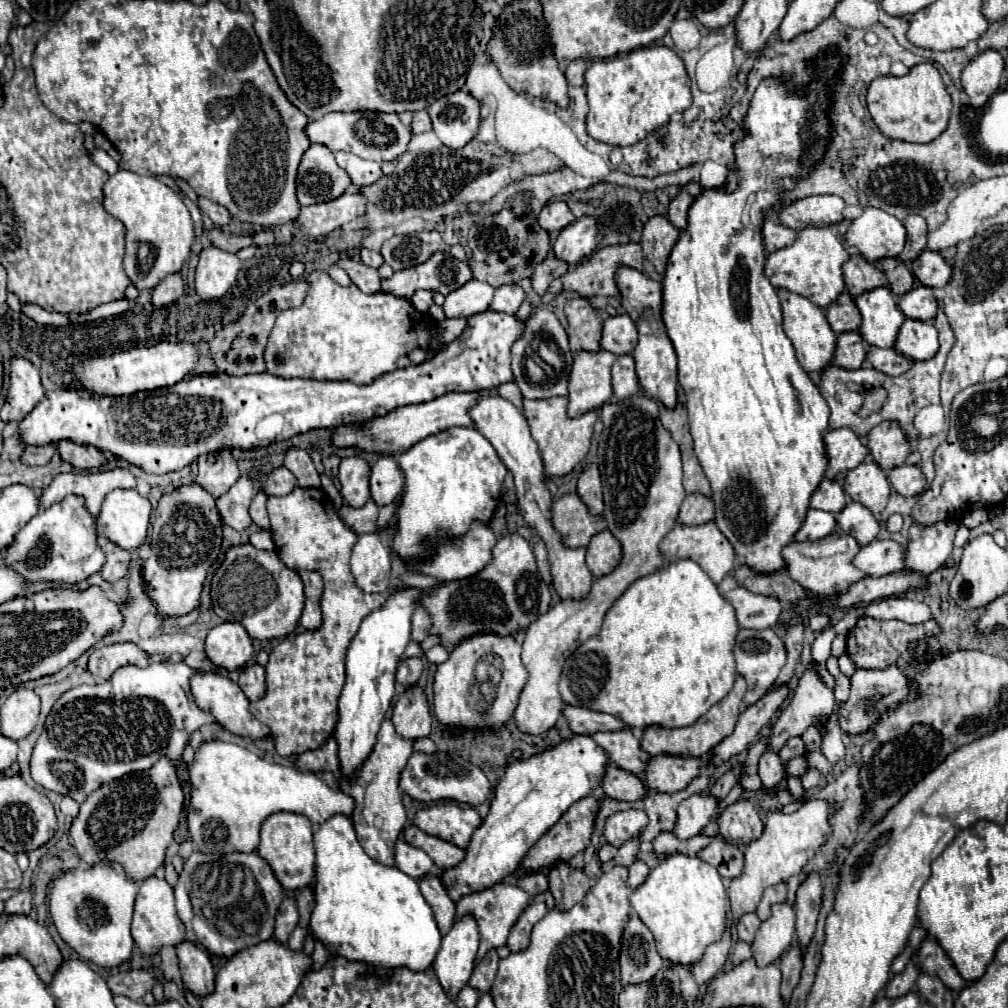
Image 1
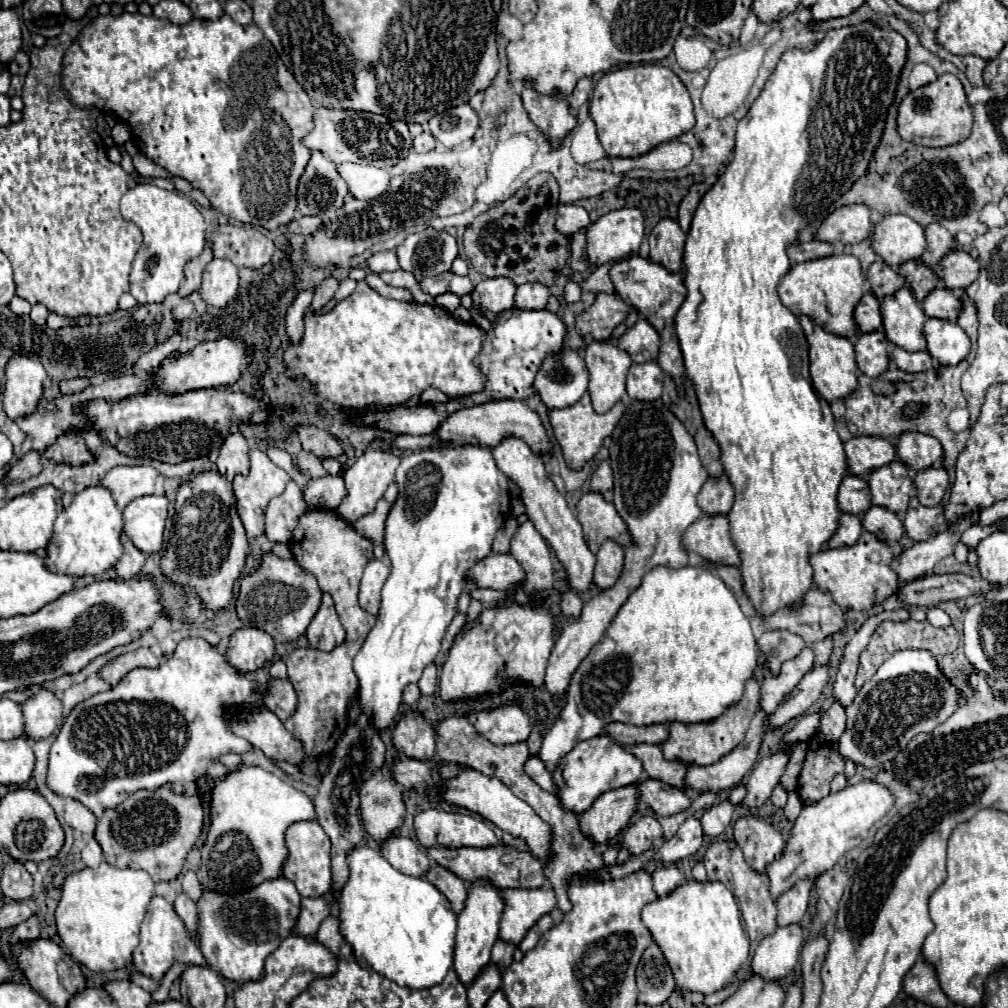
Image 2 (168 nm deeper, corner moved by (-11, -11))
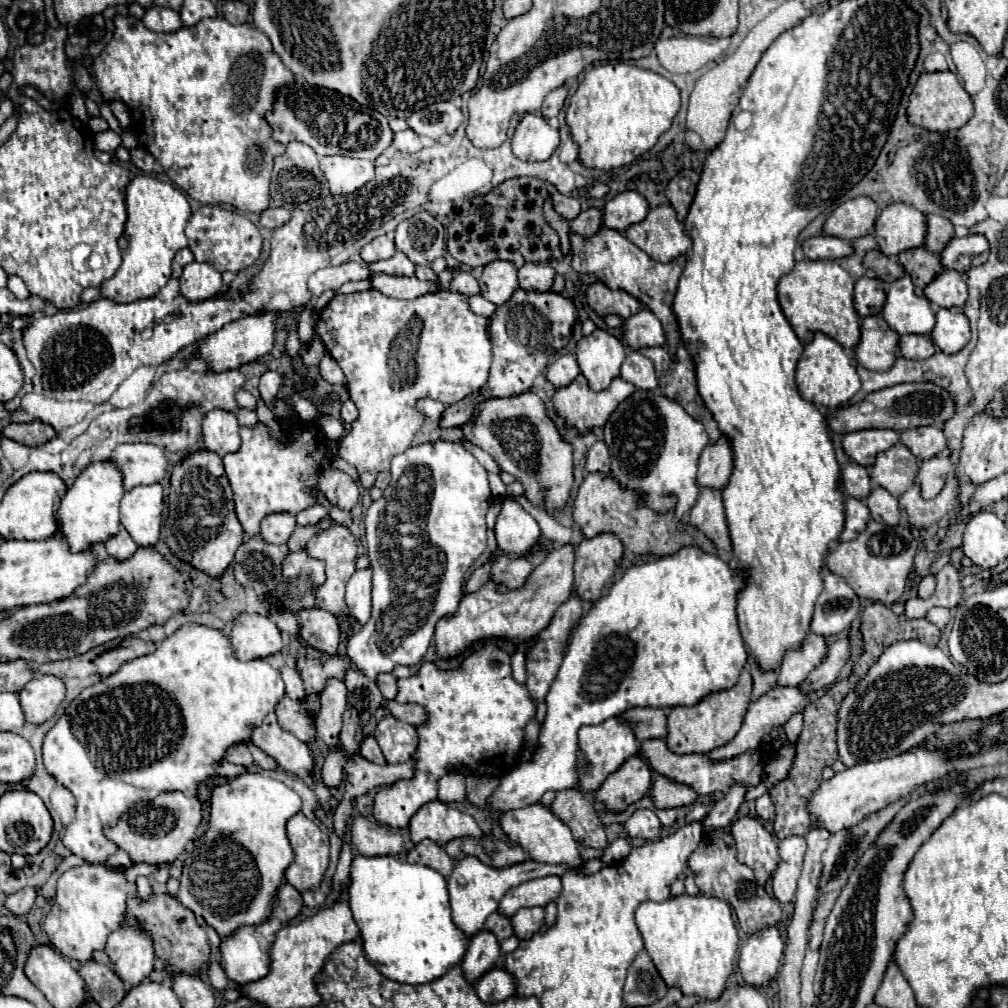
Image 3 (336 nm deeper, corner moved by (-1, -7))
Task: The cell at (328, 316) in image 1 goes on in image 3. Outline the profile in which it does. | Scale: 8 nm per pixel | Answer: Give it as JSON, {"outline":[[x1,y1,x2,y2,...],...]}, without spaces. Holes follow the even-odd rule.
{"outline":[[444,270,438,276,440,290,414,300,396,300,378,290,336,294,318,316,314,334,342,368,350,398,360,412,338,454,358,470,362,488,372,488,378,472,388,470,390,460,410,448,424,420,414,408,418,398,428,396,450,406,478,392,488,380,492,362,488,318,472,314,466,296,448,290,454,274,458,270]]}

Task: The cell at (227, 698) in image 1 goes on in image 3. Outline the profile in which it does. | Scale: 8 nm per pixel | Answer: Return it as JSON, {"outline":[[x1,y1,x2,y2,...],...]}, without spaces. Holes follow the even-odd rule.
{"outline":[[270,712,266,720,262,720,262,724,252,726,250,742,268,756,272,756,278,762,278,766,290,774,306,778,314,768,308,744,298,740,292,732,280,728,274,712]]}

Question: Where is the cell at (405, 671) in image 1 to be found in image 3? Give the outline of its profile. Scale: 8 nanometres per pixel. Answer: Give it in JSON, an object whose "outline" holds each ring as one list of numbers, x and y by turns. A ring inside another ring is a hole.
{"outline":[[394,674,378,676,376,684,378,684,378,688,380,688,380,692,382,692,382,696,386,700,394,700,396,698,396,694,398,694,398,678]]}

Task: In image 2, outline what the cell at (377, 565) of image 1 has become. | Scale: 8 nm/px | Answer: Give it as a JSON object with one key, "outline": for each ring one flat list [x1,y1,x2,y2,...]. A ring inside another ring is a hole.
{"outline":[[370,560,366,570,364,570,364,576,360,580,360,592,358,592,358,602,360,606,370,612,370,614,378,614,380,610,380,590,388,578,388,572,390,568,380,562,380,560]]}

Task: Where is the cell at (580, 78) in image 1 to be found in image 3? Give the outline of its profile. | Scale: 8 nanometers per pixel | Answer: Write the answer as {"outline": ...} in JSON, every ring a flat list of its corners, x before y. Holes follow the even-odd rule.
{"outline":[[564,84,564,86,556,88,554,92,550,92,550,94,546,96,546,100,544,100,544,104,542,104,542,108,540,108,542,116,546,116,546,118,558,116,558,114,560,114,560,110,564,108,564,100,566,100,566,96,568,96,568,90,570,90,570,86,568,86,568,84]]}

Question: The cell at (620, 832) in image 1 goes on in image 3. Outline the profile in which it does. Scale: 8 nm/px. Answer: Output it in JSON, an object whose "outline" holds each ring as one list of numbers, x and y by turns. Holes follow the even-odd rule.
{"outline":[[636,810,624,824,624,830,628,838,654,840,656,836,660,836,662,826,660,826,658,816,652,810]]}

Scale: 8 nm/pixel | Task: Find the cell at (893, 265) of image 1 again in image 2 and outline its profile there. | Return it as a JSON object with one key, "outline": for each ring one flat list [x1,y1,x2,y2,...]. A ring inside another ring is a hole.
{"outline":[[920,260,904,262,898,272,906,278,906,282,908,282,908,286,912,288,916,300,920,300,920,302,922,302,922,300,928,296,928,292,932,292,932,290,938,286,938,282,940,282,940,278,938,278,924,262,920,262]]}

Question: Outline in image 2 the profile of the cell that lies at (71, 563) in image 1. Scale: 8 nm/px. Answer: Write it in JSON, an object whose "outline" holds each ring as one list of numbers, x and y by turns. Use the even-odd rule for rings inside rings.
{"outline":[[88,486,76,494,74,502,60,512,54,522,54,536,46,550,46,564,52,572,70,576,98,576,112,568,122,556,122,510,116,506,112,494,104,486]]}

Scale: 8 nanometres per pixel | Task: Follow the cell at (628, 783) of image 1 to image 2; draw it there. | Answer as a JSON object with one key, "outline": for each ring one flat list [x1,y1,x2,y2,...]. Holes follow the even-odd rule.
{"outline":[[642,780,640,782,640,800,650,804,650,808,658,816,672,816,690,806,690,798,684,790,678,790,666,782,660,780]]}

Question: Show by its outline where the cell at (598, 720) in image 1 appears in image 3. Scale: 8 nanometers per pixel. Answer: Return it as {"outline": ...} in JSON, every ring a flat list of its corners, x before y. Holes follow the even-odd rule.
{"outline":[[630,708,620,716,620,720,630,724,640,742,666,736,666,712,660,708]]}

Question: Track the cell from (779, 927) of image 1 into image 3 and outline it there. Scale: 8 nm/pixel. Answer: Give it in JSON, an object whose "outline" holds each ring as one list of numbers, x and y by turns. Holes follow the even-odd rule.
{"outline":[[776,926,752,934,742,946,738,960,738,968,744,982,750,986,768,984,780,968,782,950,784,950,784,940]]}

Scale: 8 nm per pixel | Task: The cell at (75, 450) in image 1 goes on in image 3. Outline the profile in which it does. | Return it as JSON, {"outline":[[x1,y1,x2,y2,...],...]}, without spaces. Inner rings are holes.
{"outline":[[30,422,30,424,8,424,2,432,6,438,16,440,24,446,42,446,56,438,56,430,42,422]]}

